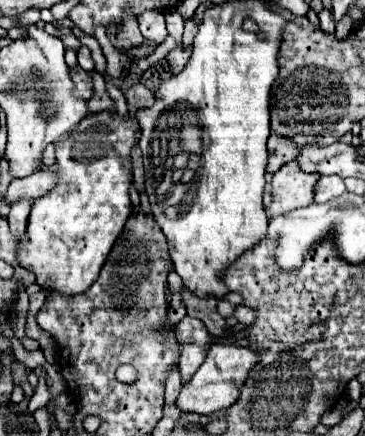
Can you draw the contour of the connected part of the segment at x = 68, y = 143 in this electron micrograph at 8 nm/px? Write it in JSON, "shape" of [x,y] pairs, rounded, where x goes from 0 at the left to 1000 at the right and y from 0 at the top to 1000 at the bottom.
{"shape":[[[279,252],[279,257],[263,257],[263,261],[241,261],[186,312],[175,312],[159,330],[153,330],[153,390],[148,399],[159,404],[159,422],[121,445],[121,454],[99,454],[93,468],[88,468],[88,486],[82,486],[82,500],[77,500],[77,528],[71,537],[60,541],[55,550],[55,564],[49,564],[49,601],[77,615],[82,624],[99,628],[99,647],[115,656],[115,661],[142,661],[142,665],[159,665],[164,674],[225,674],[241,665],[247,647],[258,647],[274,628],[274,615],[285,610],[312,555],[323,550],[323,541],[334,537],[351,500],[362,495],[362,472],[356,472],[356,427],[362,427],[362,376],[356,376],[356,349],[362,339],[373,335],[373,317],[384,307],[384,294],[378,294],[378,275],[362,271],[362,266],[329,266],[318,252]]]}

